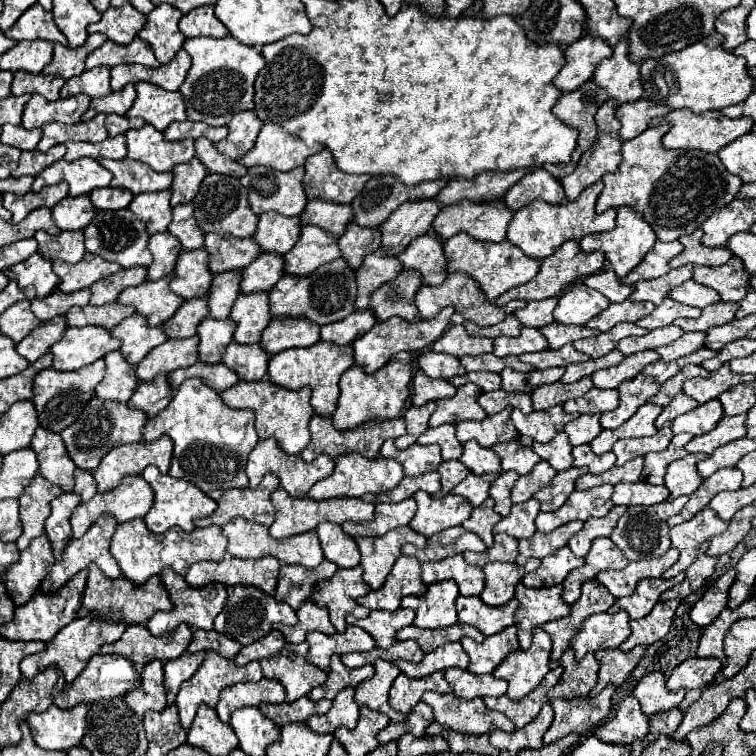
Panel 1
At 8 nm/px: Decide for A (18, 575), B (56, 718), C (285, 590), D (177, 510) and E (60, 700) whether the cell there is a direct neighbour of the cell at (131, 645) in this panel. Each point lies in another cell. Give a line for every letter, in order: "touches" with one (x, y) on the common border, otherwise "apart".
A: apart
B: apart
C: apart
D: apart
E: touches (122, 656)

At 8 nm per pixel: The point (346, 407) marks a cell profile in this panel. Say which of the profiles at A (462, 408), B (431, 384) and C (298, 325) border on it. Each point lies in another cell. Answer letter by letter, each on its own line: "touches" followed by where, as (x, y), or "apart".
A: apart
B: touches (409, 387)
C: apart

